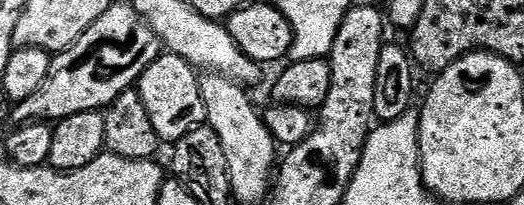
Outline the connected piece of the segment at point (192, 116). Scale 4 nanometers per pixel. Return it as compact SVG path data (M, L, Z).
M167 52L161 53L160 58L154 60L154 64L150 64L150 68L146 68L146 72L142 72L138 89L142 96L142 104L146 104L146 113L150 115L150 121L154 124L154 132L158 132L161 143L180 142L182 136L186 136L186 132L194 132L194 128L205 125L208 121L206 104L202 100L200 91L200 78L194 67L186 60L182 60L182 56Z

